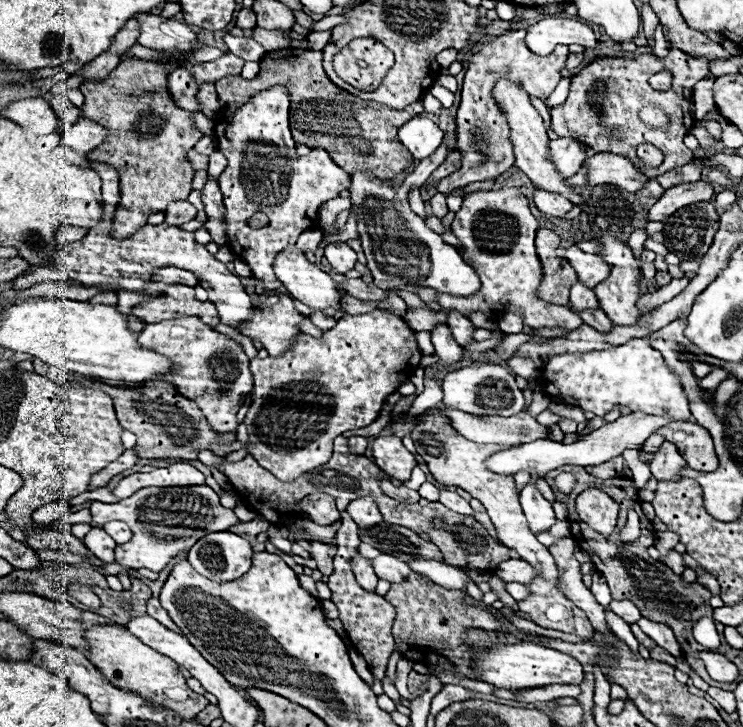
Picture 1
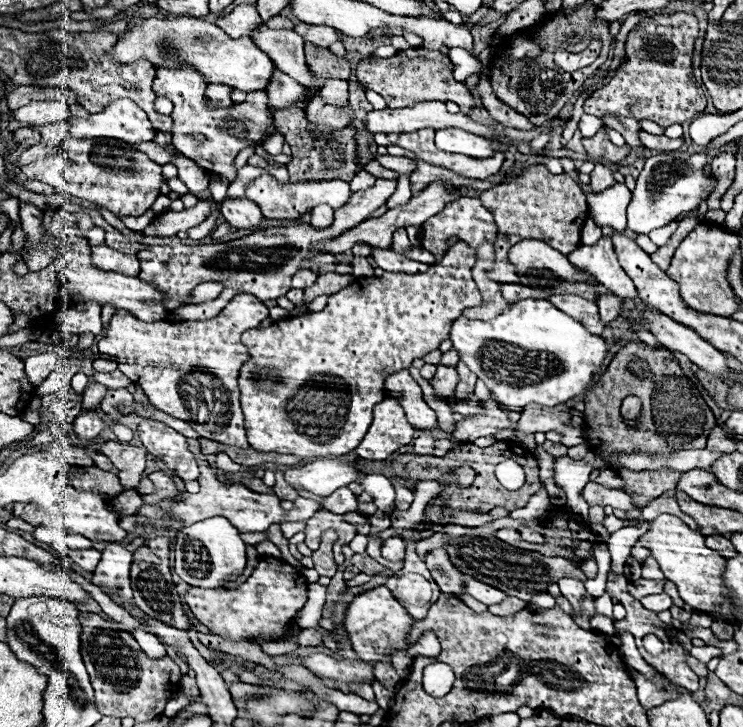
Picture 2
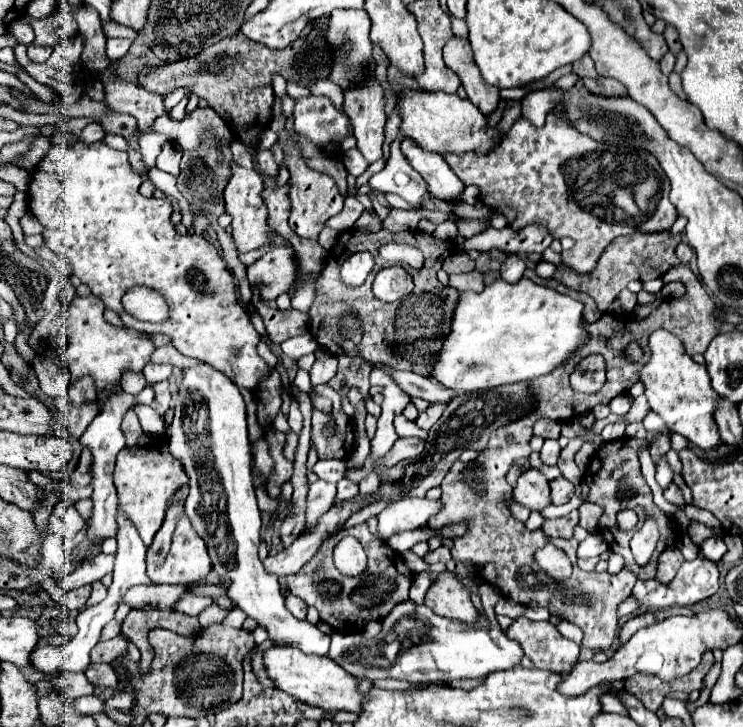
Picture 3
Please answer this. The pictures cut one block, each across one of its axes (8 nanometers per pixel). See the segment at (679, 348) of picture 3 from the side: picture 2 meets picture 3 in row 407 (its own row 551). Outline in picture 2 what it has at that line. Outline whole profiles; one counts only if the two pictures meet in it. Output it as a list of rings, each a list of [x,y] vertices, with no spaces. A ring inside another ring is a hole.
[[[660,514],[656,520],[652,520],[650,530],[642,534],[638,542],[650,550],[650,554],[656,558],[666,578],[678,586],[680,598],[686,604],[690,604],[694,610],[710,614],[714,620],[724,620],[720,616],[714,616],[712,612],[716,606],[720,606],[720,600],[724,600],[726,596],[726,588],[722,586],[726,560],[720,558],[718,552],[712,552],[704,544],[704,536],[698,530],[692,530],[690,526],[686,526],[678,516]]]

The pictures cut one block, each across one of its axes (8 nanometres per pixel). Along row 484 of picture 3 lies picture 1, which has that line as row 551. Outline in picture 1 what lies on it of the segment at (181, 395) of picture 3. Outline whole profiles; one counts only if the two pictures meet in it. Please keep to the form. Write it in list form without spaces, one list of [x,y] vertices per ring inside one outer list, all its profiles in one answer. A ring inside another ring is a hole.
[[[212,532],[210,536],[202,536],[188,552],[188,562],[206,578],[216,582],[230,582],[248,572],[252,562],[252,544],[238,534],[232,532]]]

